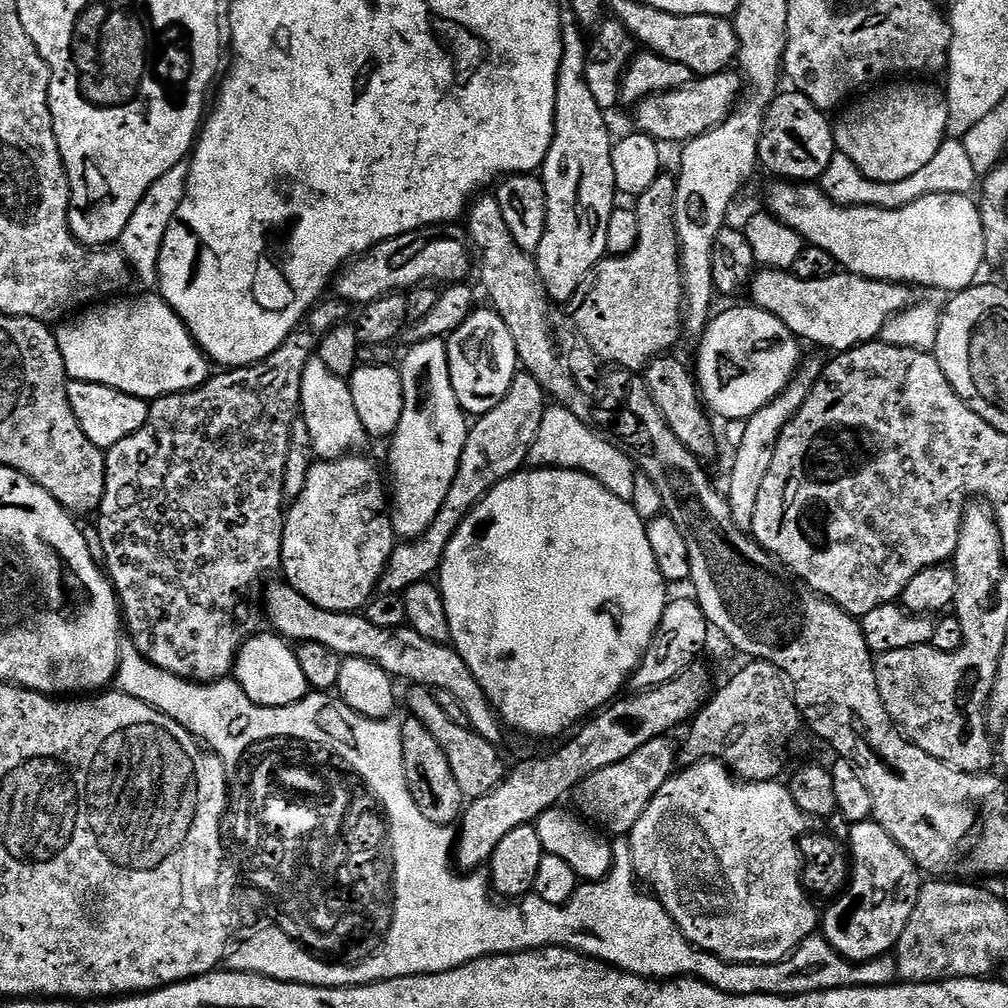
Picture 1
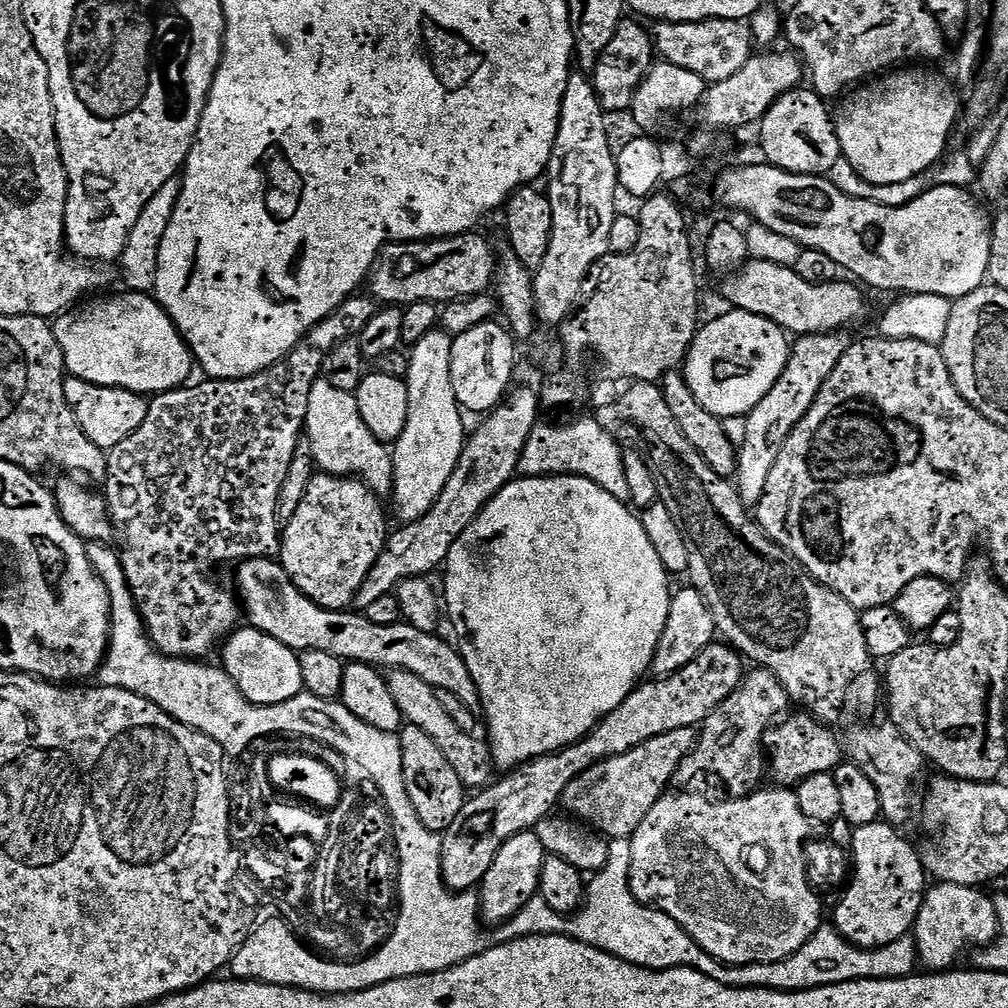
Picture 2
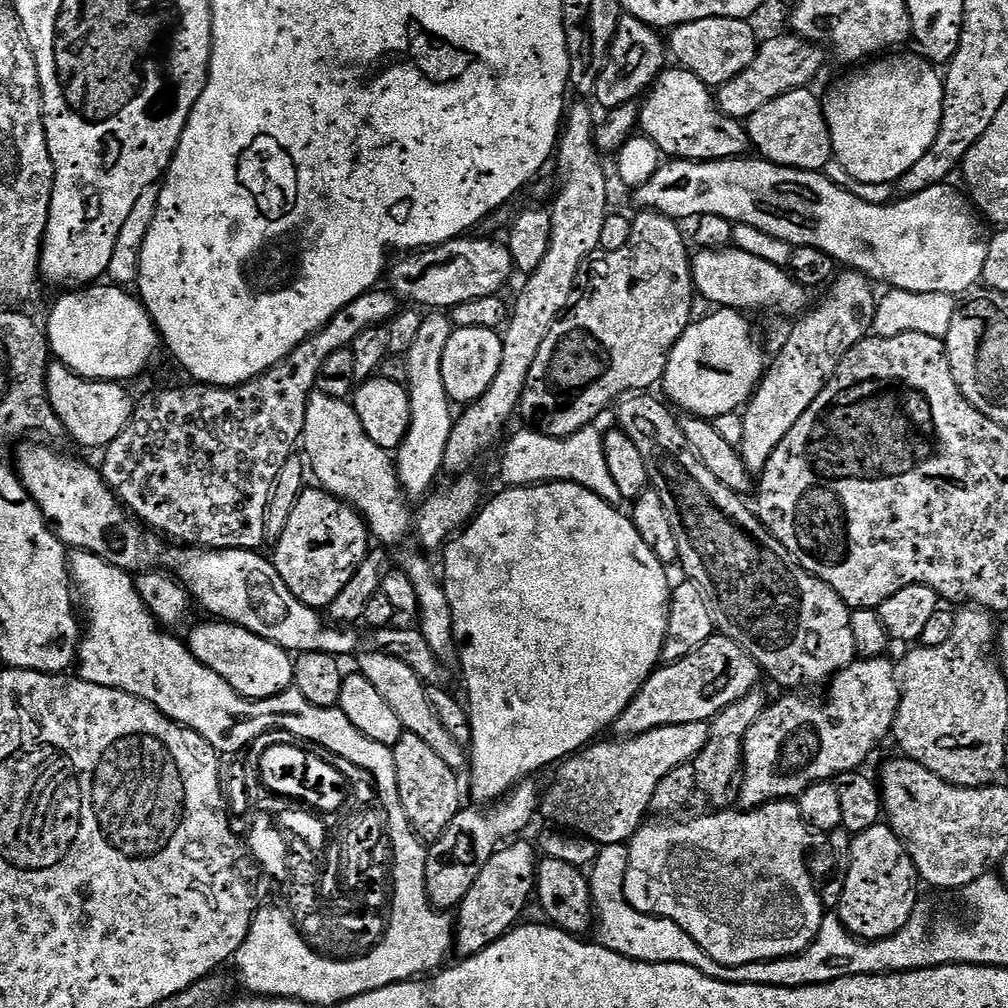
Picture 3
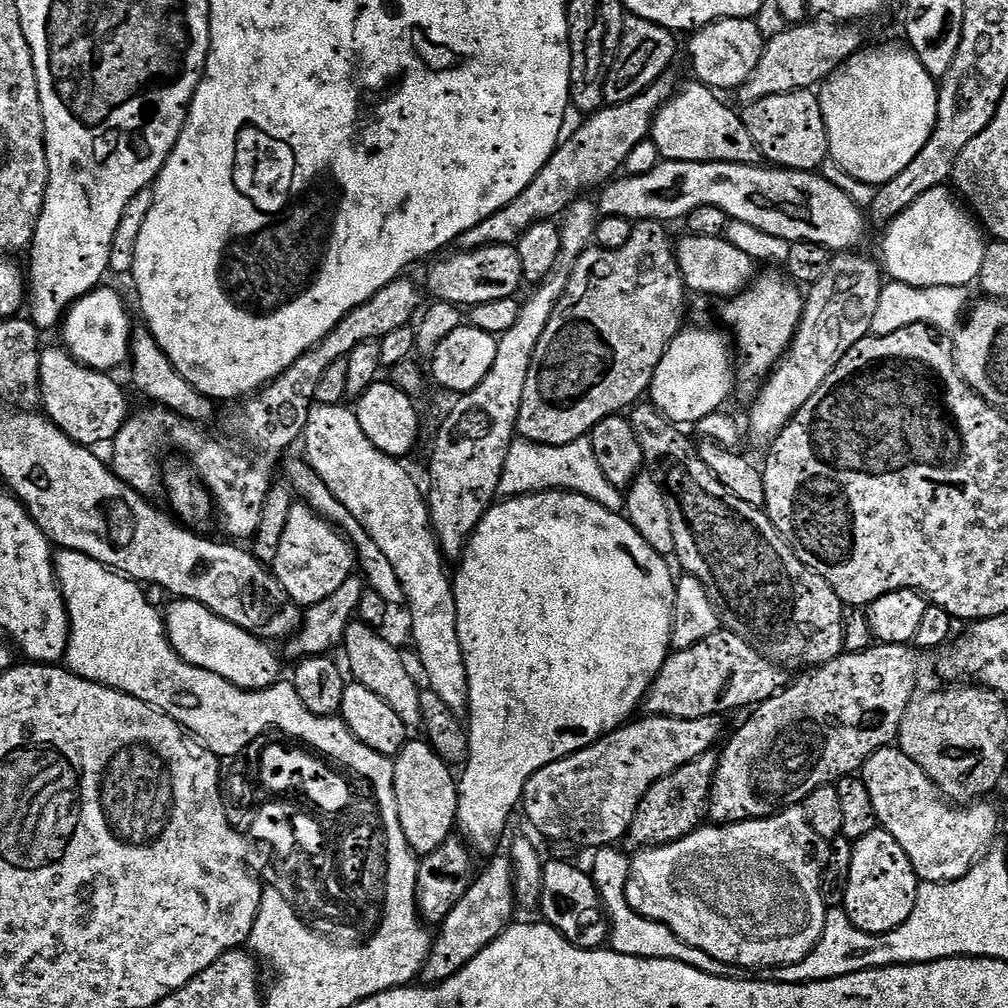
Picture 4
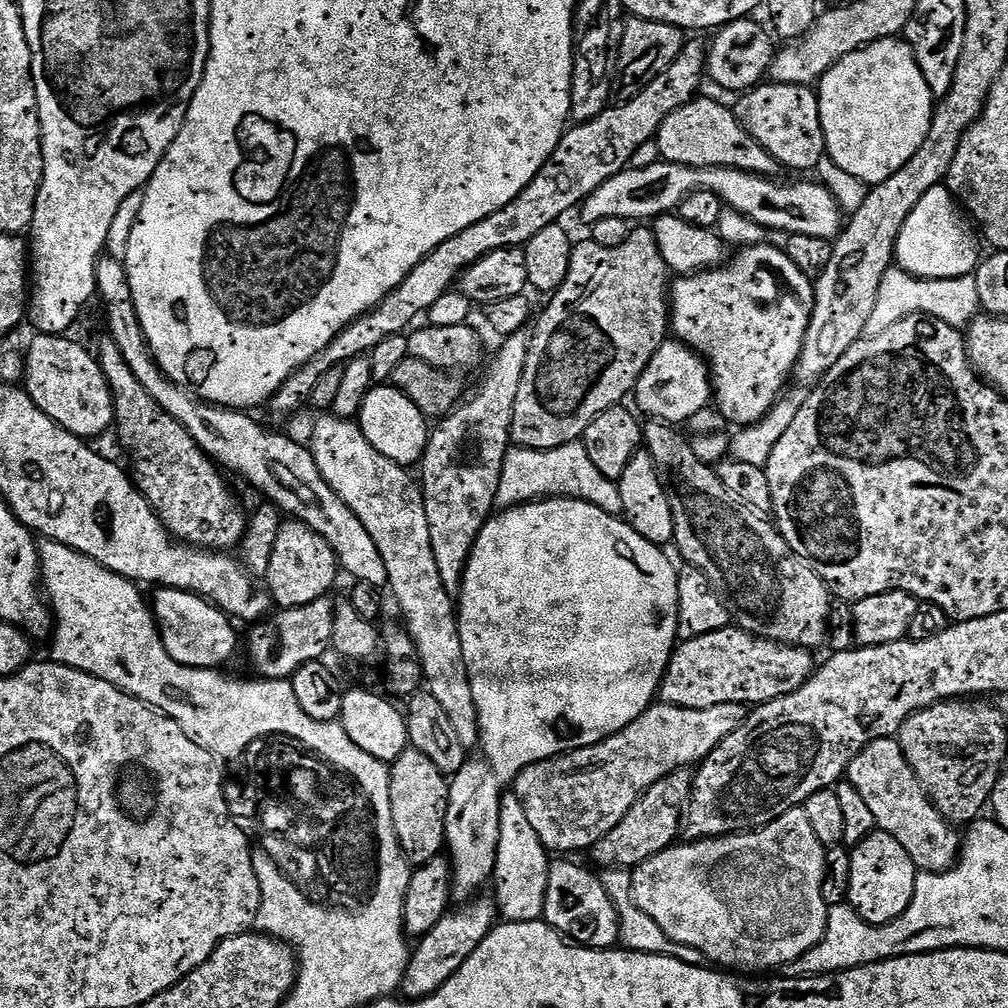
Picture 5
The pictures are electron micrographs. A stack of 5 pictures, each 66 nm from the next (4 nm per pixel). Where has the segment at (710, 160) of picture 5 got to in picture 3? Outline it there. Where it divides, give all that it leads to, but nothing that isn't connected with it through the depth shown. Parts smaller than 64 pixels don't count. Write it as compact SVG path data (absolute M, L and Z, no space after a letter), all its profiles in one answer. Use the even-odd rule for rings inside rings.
M672 66L661 72L643 97L639 110L639 131L648 136L665 157L678 160L735 160L747 153L744 151L749 151L750 141L745 125L722 114L709 85L685 68Z

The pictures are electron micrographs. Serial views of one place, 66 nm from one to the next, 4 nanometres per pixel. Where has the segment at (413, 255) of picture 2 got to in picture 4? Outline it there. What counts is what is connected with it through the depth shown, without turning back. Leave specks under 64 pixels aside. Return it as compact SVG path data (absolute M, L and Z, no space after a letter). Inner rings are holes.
M488 244L485 248L456 250L453 256L443 256L433 259L427 267L428 288L436 295L433 297L437 301L445 304L471 306L498 302L498 298L516 296L524 284L522 258L518 258L518 250L513 245Z

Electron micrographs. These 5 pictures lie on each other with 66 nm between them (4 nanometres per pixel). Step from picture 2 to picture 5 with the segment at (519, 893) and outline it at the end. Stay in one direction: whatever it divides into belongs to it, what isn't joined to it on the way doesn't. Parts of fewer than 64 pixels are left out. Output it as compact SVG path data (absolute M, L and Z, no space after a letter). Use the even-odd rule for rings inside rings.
M491 895L483 896L456 906L460 908L453 907L444 915L442 922L438 922L438 926L430 930L430 934L415 941L408 957L406 974L402 974L402 982L398 989L403 999L409 1002L421 1000L437 992L449 978L458 974L458 970L462 970L466 958L470 958L470 954L474 954L474 950L482 946L484 939L492 933L492 929L498 923L495 899Z

